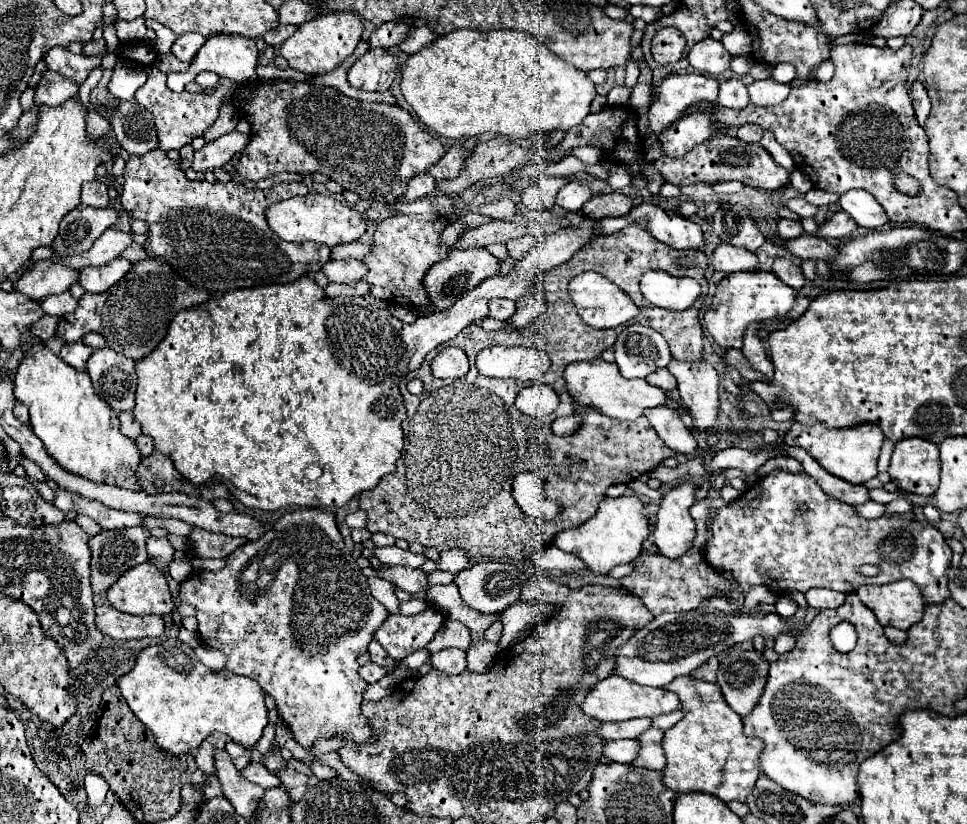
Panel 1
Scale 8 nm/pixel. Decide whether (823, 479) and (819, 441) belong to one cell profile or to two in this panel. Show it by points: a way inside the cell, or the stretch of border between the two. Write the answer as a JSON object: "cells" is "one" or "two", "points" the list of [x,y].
{"cells":"two","points":[[782,441],[787,446],[806,450],[817,460],[821,468],[824,468],[829,474],[836,476],[838,479],[845,480],[846,483],[864,485]]}

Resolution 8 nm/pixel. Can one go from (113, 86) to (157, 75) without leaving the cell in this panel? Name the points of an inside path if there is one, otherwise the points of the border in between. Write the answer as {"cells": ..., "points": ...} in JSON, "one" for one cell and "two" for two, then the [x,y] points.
{"cells":"two","points":[[134,101],[135,92],[148,80],[148,74],[145,70]]}

